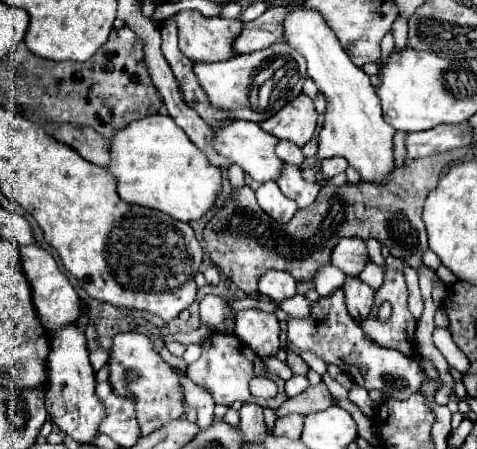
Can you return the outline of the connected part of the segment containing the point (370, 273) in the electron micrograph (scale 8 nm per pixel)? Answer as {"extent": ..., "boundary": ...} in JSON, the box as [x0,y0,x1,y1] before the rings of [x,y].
{"extent":[360,262,384,290],"boundary":[[[368,262],[366,266],[364,266],[366,270],[360,274],[360,278],[368,284],[368,286],[372,286],[374,290],[378,290],[380,286],[382,286],[382,276],[384,276],[384,268],[382,266],[378,266],[376,262]]]}

